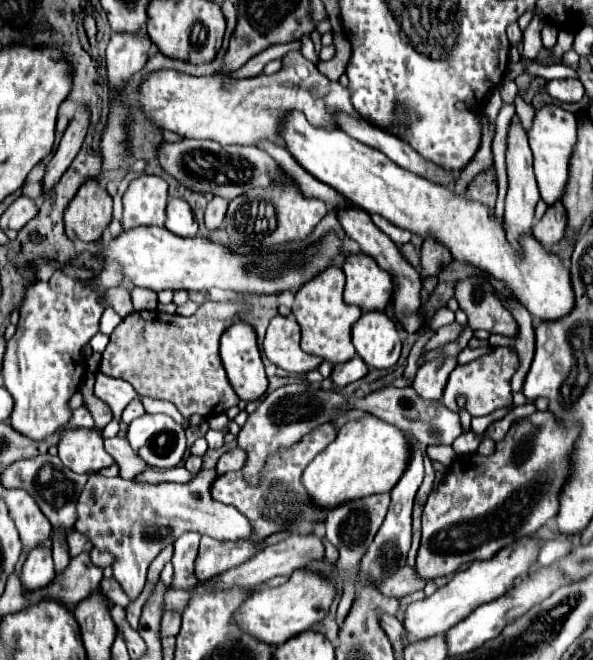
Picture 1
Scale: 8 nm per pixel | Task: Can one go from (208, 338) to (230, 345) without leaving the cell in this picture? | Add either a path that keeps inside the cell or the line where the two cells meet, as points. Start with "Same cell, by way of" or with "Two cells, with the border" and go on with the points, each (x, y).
Two cells, with the border (240, 400), (227, 379), (220, 356), (220, 340), (223, 333), (233, 323), (238, 323), (241, 319)

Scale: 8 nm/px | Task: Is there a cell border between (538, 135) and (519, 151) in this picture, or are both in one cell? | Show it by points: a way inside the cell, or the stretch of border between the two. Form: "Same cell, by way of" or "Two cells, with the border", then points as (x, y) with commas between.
Two cells, with the border (526, 130), (526, 138), (528, 138), (529, 147), (533, 154), (534, 174), (537, 180), (537, 185), (539, 186), (541, 200)

